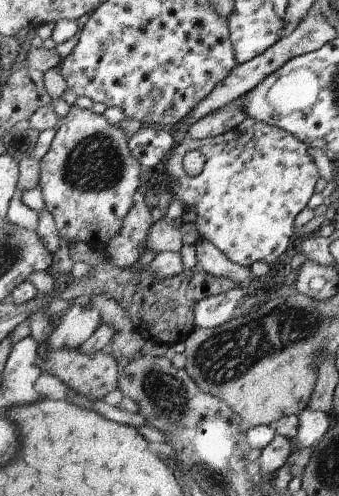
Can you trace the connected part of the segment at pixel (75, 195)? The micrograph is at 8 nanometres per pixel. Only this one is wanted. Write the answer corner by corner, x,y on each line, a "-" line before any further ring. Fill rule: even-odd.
75,103
67,116
60,119
50,148
41,159
39,185
46,210
53,215
57,231
69,245
83,241
87,245
104,248
118,237
125,217
133,207
133,195
141,187
141,164
131,155
128,137
120,125
112,126
102,115
83,110

